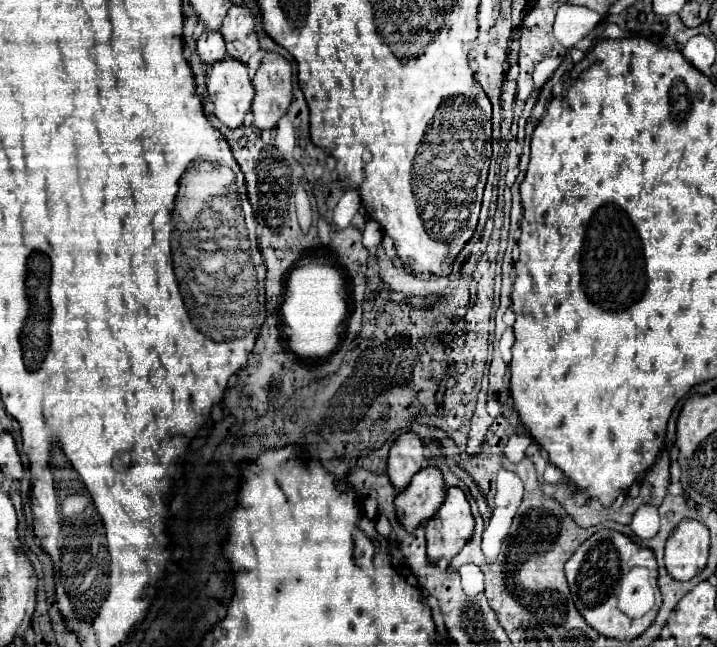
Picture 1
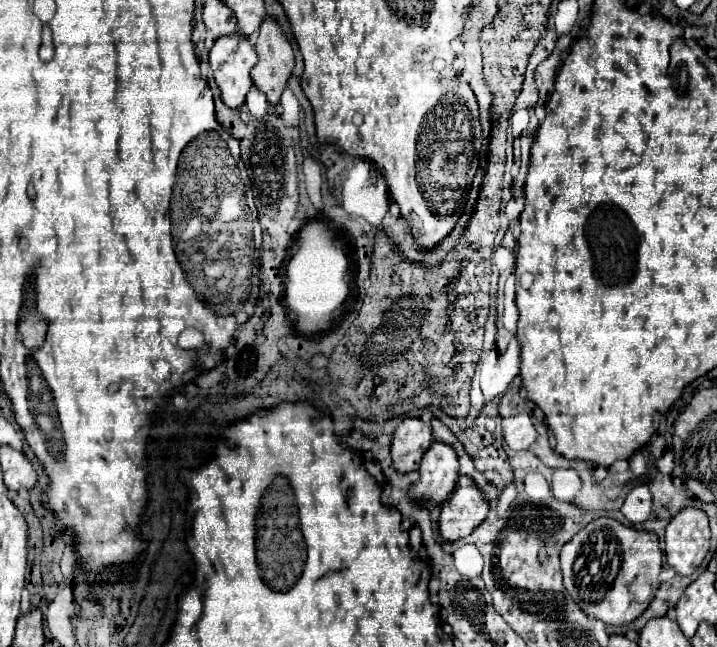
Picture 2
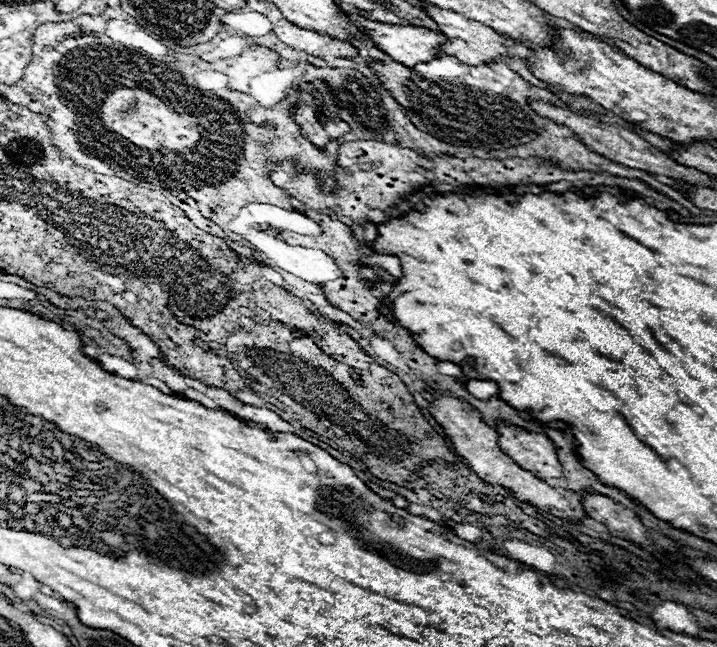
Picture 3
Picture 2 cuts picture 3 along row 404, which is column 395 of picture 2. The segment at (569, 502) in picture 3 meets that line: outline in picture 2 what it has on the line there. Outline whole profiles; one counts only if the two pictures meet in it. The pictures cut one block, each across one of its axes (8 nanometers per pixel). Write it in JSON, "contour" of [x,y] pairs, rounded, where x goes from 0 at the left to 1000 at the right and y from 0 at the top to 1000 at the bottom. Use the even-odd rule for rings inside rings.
{"contour":[[[586,646],[561,649],[547,674],[547,689],[544,689],[552,730],[572,733],[583,726],[586,711],[591,699],[603,689],[603,683],[605,683],[603,662],[591,649]]]}

